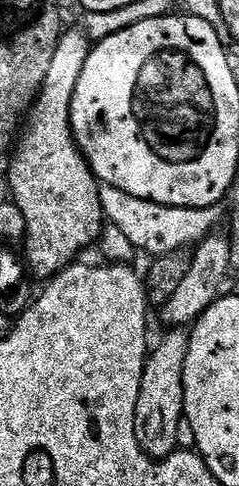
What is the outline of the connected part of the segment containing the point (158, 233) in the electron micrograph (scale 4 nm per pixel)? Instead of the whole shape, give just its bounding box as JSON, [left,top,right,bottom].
[101,185,219,257]

